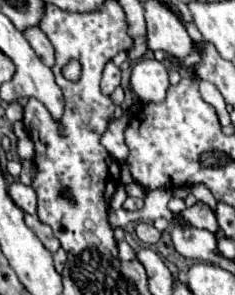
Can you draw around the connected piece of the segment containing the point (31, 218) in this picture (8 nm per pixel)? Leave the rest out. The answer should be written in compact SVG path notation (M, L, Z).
M25 215L25 223L27 223L27 227L31 227L31 229L35 231L35 235L41 239L41 243L43 243L51 253L55 253L55 251L61 247L59 241L55 239L51 227L47 227L39 217L35 217L35 215Z

